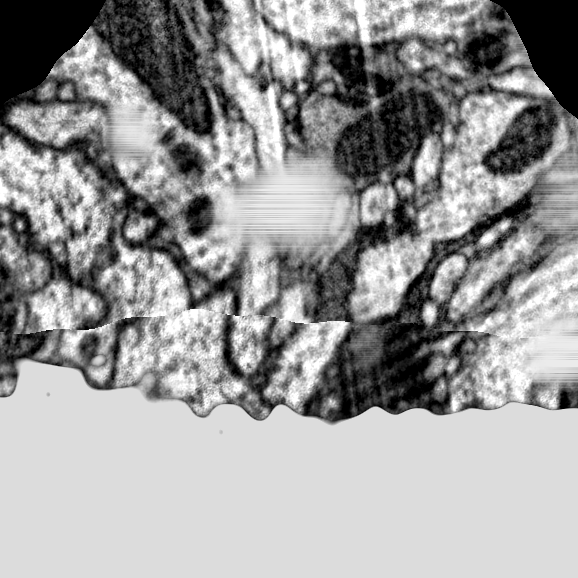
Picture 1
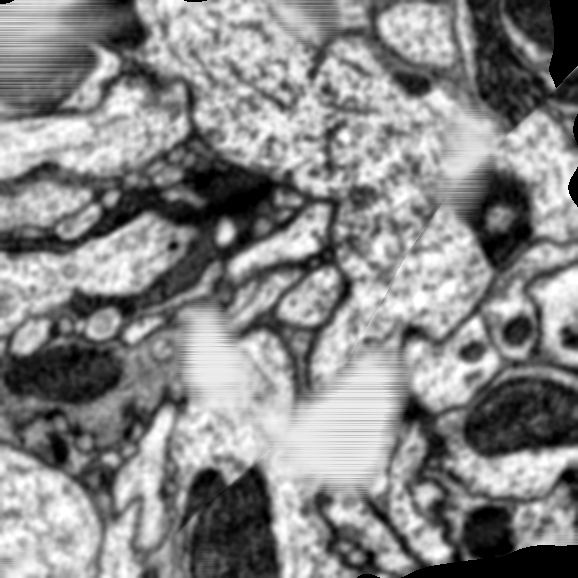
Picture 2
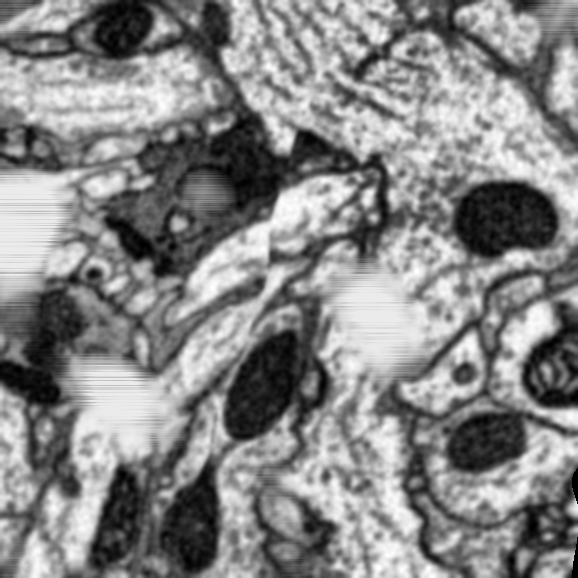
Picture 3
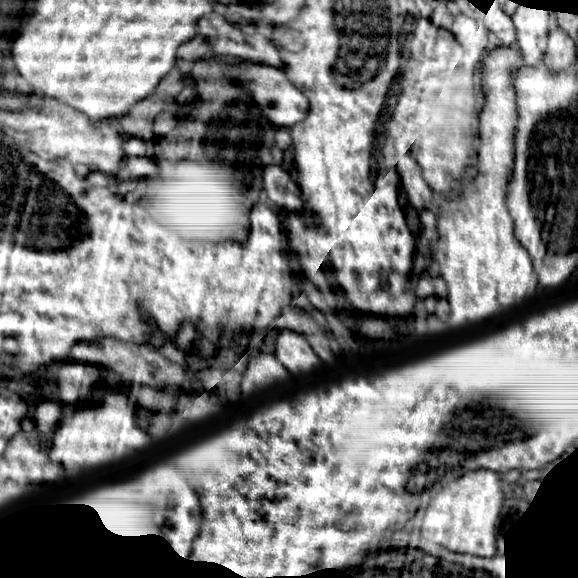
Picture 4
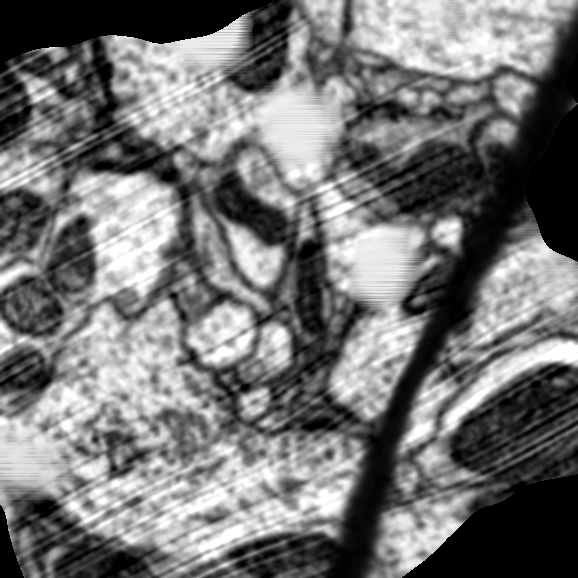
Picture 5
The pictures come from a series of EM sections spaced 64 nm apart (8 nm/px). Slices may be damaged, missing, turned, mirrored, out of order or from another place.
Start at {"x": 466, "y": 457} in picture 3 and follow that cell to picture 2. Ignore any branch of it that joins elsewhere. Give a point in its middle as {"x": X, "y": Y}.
{"x": 536, "y": 422}

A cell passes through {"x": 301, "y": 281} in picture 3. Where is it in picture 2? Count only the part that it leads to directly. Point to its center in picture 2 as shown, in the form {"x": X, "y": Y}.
{"x": 309, "y": 305}

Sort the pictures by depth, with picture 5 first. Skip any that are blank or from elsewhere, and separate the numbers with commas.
5, 4, 2, 1, 3

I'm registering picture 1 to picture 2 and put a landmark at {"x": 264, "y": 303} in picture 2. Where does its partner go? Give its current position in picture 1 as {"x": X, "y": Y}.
{"x": 246, "y": 305}

